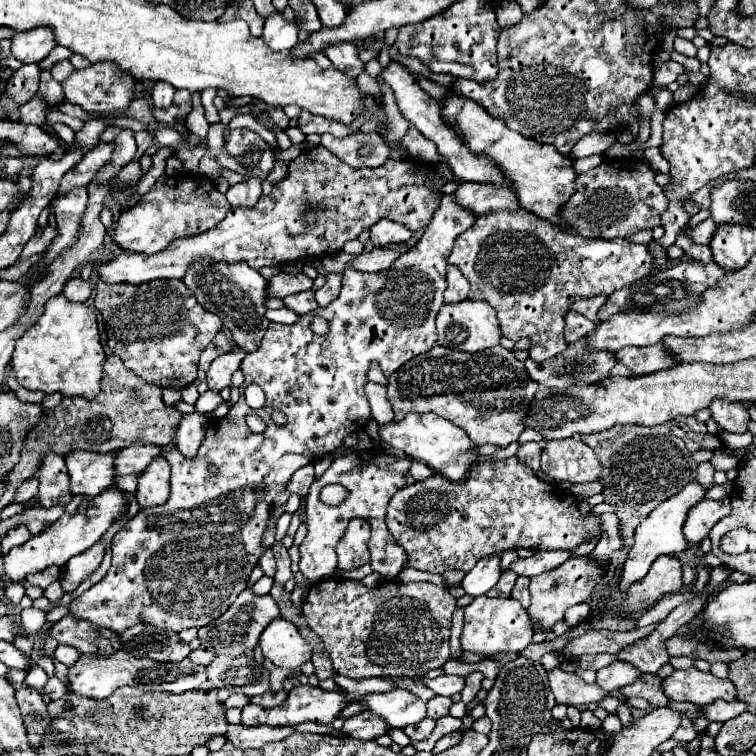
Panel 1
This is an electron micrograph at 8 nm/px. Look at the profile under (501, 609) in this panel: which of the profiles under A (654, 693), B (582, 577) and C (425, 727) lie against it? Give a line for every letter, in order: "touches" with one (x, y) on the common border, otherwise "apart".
A: apart
B: touches (528, 615)
C: apart

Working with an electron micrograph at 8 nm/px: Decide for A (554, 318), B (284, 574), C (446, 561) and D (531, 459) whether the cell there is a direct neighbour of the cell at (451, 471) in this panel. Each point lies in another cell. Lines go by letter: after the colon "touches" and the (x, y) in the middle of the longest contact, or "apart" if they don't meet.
A: apart
B: apart
C: touches (454, 480)
D: apart

